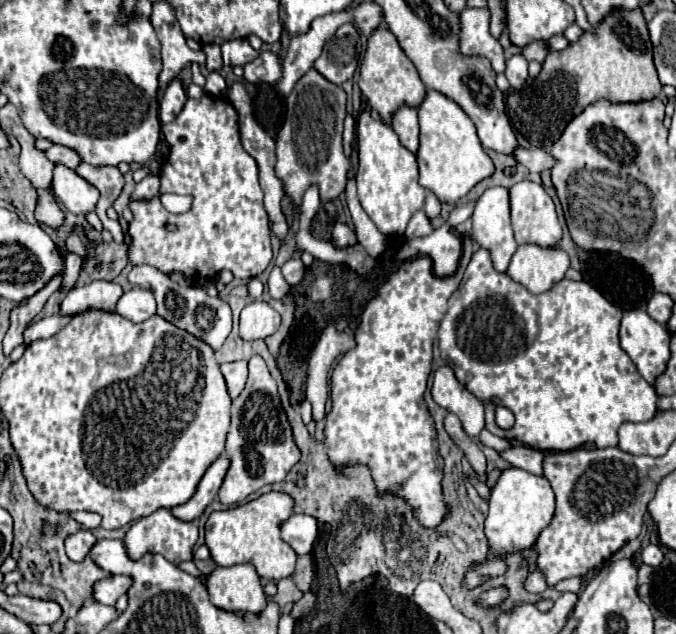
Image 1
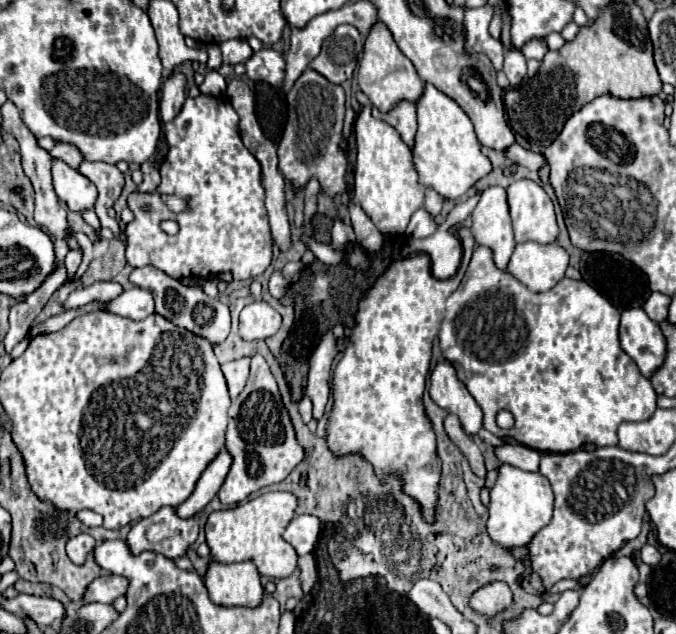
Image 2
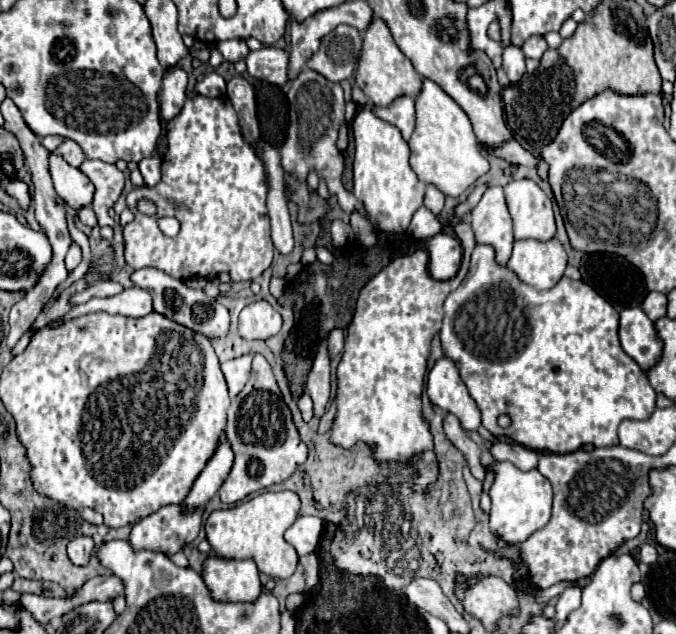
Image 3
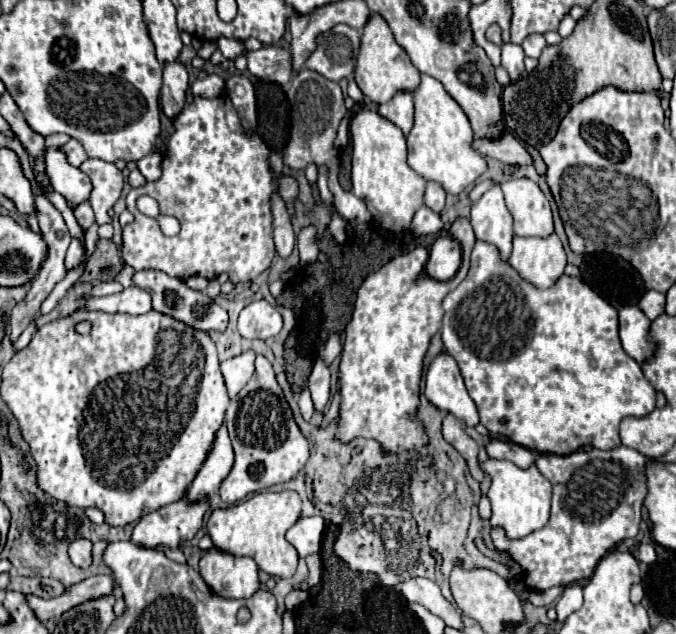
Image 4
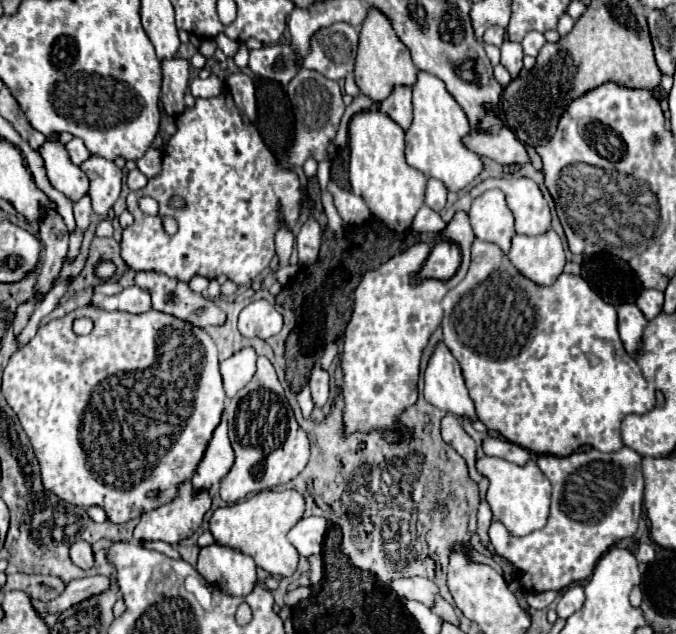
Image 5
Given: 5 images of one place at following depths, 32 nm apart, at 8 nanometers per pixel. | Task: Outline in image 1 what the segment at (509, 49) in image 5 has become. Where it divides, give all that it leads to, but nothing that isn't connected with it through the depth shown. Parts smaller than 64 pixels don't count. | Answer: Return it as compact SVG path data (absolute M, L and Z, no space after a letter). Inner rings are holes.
M522 54L510 56L506 60L506 72L504 74L506 74L512 90L520 90L524 80L526 80L526 76L528 76L528 62L526 62L526 58Z

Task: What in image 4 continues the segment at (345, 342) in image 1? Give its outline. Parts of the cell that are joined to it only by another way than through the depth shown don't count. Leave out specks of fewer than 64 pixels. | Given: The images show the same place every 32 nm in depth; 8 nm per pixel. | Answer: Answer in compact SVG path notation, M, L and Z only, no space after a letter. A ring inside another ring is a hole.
M318 358L312 368L312 374L308 378L308 390L312 392L316 410L324 410L330 398L330 372L328 372L328 366L322 362L322 358Z

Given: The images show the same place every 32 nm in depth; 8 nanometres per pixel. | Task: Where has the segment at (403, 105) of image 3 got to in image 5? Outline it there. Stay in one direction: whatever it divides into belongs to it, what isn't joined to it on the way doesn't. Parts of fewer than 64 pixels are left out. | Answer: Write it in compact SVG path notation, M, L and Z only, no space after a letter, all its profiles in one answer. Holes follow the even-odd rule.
M394 86L390 96L380 102L380 110L408 130L412 122L412 90L408 86Z

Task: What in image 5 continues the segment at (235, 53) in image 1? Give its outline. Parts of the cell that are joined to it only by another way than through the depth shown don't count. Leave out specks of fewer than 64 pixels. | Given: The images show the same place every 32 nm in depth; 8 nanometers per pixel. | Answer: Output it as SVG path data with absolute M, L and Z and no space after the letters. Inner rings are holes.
M218 34L216 38L214 38L214 42L218 44L218 48L226 54L226 56L234 56L236 54L236 50L238 50L238 42L234 42L234 40L230 40L226 34Z

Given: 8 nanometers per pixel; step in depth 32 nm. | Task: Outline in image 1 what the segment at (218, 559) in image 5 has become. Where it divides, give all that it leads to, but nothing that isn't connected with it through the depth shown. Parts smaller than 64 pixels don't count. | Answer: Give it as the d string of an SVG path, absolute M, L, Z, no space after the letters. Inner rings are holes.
M250 562L216 566L206 580L206 588L210 592L212 604L224 610L242 610L256 614L266 604L260 576Z

